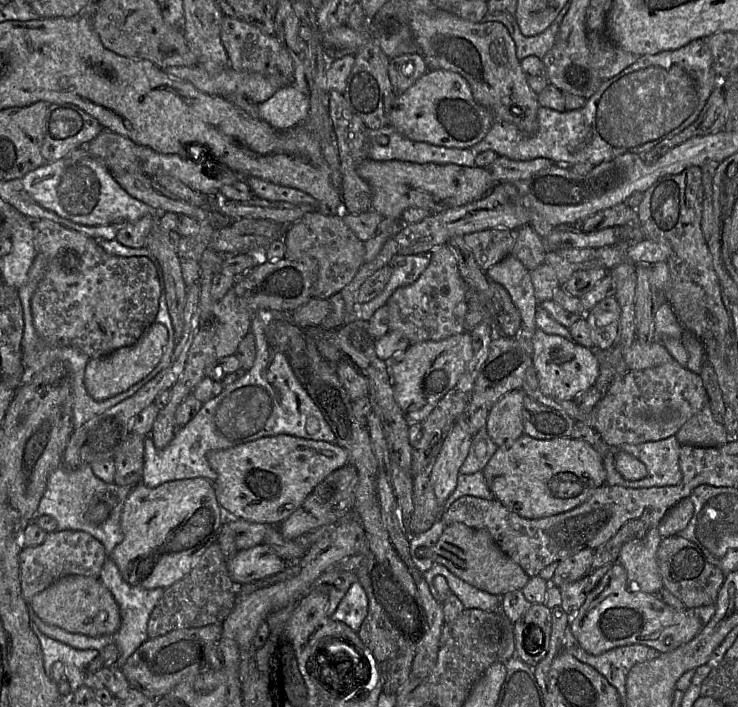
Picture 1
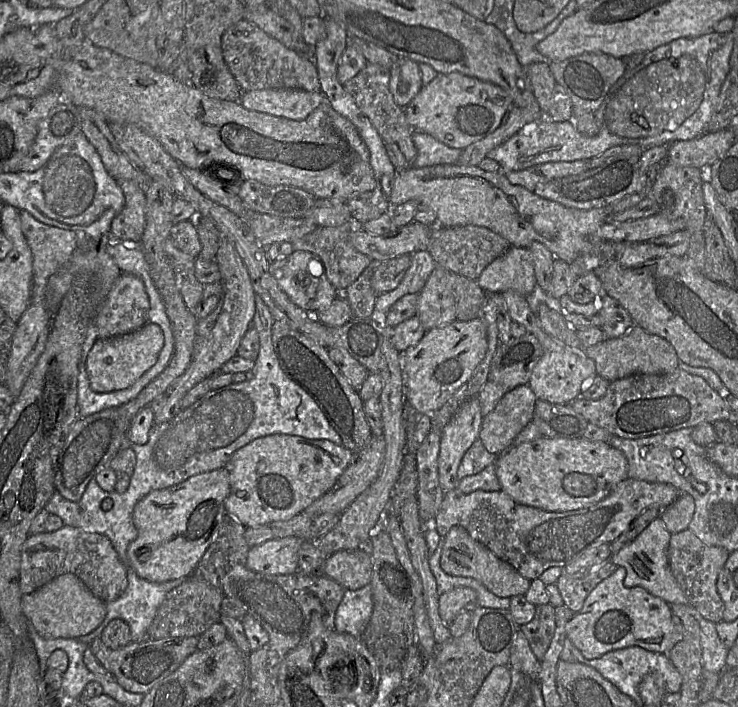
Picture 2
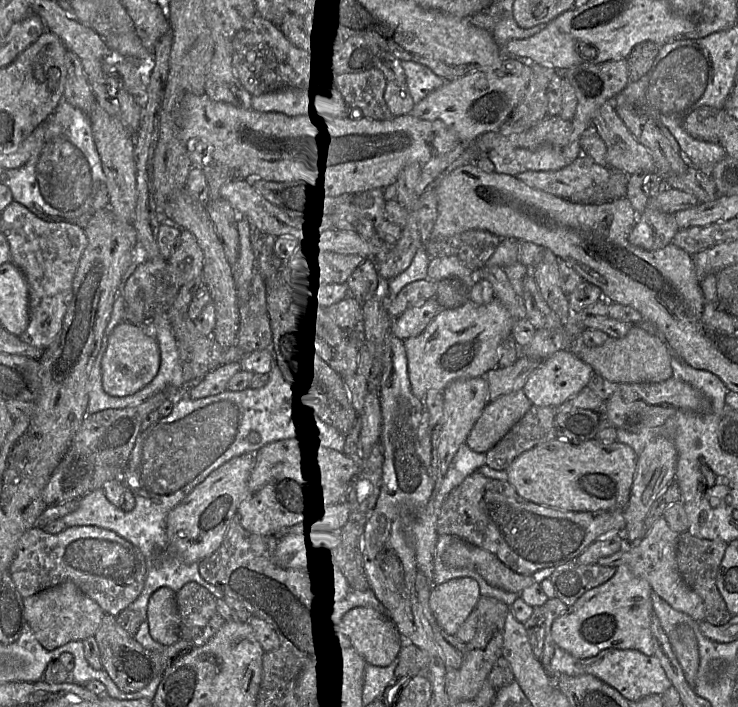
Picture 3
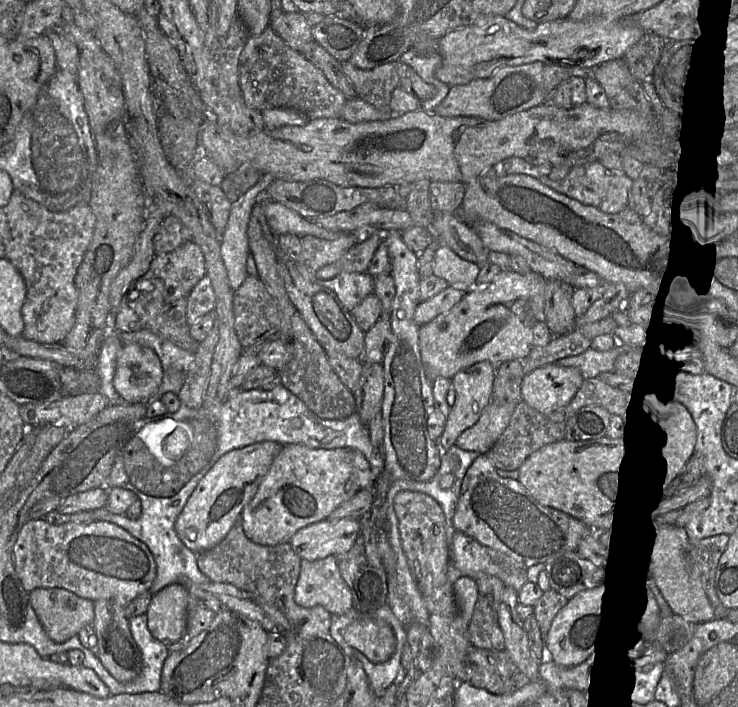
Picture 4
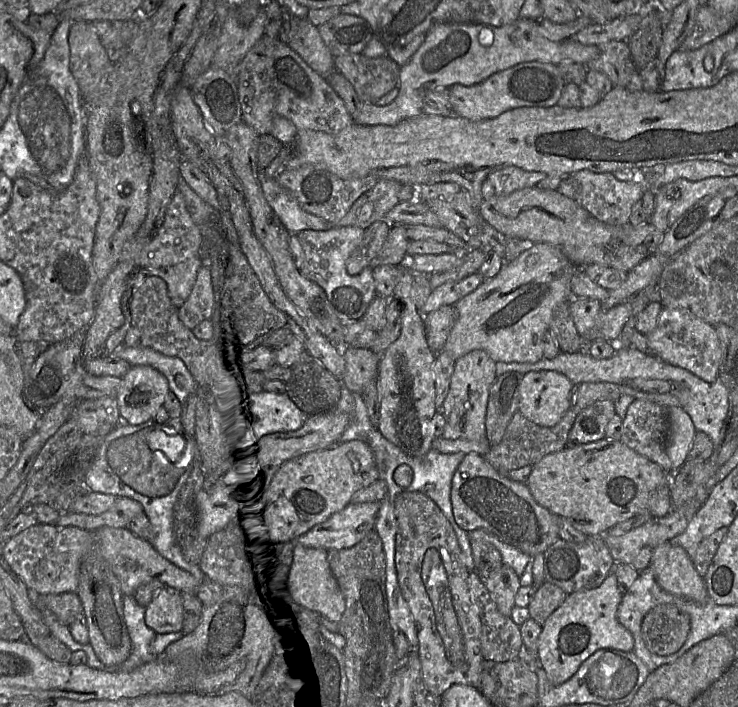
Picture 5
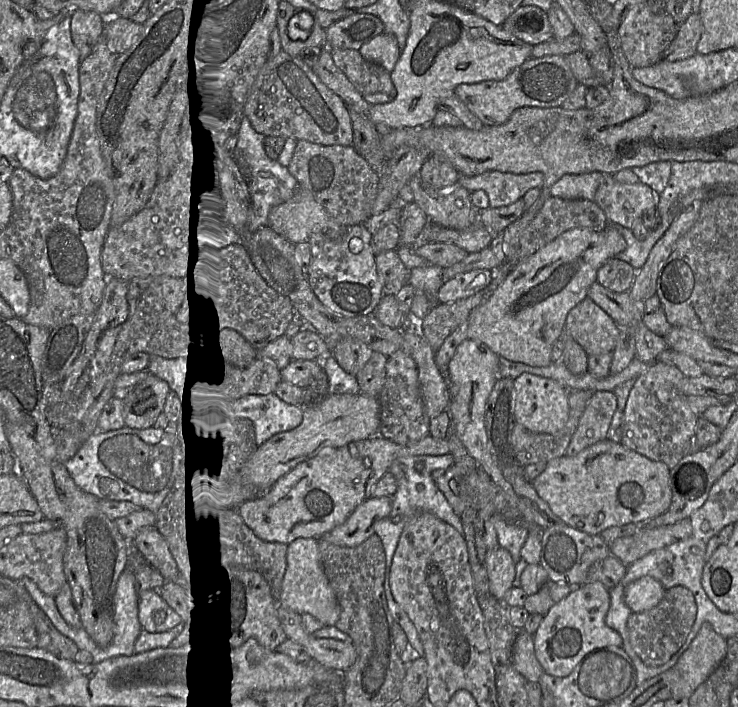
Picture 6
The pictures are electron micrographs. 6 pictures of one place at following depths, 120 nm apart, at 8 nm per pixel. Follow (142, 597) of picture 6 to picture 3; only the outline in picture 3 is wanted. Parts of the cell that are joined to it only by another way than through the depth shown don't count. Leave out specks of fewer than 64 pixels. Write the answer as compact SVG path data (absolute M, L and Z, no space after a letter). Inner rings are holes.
M168 587L156 590L148 602L147 621L150 635L158 643L169 646L180 640L176 592Z

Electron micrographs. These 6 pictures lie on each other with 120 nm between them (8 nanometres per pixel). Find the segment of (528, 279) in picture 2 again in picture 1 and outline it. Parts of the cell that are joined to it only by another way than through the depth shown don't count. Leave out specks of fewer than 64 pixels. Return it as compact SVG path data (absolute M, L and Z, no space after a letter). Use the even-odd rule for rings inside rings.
M509 254L485 272L510 295L522 320L520 334L532 338L538 328L535 314L539 303L535 296L530 270L520 260Z

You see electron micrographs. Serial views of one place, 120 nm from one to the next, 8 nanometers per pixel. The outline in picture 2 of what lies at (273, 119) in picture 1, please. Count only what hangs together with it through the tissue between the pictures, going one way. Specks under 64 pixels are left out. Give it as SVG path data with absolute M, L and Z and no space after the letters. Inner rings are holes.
M266 88L243 92L239 102L248 110L291 120L304 120L325 98L321 91Z

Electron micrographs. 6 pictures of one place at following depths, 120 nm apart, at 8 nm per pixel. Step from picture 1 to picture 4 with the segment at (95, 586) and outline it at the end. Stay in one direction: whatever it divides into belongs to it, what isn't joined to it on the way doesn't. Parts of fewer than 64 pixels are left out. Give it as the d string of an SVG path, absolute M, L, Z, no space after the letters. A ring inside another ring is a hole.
M63 588L34 589L29 592L29 600L46 634L57 643L76 636L82 627L91 625L94 619L93 601Z

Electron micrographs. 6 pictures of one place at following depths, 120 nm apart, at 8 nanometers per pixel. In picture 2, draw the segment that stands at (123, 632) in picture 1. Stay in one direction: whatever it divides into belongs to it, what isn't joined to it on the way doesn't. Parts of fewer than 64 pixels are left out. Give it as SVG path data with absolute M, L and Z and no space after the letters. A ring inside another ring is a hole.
M128 568L127 588L116 600L106 603L106 617L100 626L105 628L111 620L119 618L129 625L131 642L145 640L148 628L167 594L188 578L156 583L142 579Z

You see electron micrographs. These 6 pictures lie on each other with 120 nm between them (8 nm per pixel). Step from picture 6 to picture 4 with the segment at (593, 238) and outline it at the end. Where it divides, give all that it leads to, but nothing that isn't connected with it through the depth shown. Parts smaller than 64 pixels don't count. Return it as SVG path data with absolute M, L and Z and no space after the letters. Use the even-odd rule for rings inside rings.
M512 270L500 273L487 285L477 286L468 292L447 312L441 313L420 327L419 347L423 365L433 380L436 377L451 379L458 371L477 362L499 365L503 362L523 360L533 348L533 330L537 322L544 321L545 293L548 280L530 271L519 274Z

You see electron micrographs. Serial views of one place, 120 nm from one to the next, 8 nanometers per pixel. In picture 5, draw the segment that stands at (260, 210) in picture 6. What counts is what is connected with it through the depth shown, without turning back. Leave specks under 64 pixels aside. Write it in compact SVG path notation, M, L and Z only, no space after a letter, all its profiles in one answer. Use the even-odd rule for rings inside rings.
M258 169L263 195L283 226L292 234L302 230L325 231L332 224L321 217L305 211L293 197L282 187L276 178L267 177Z

